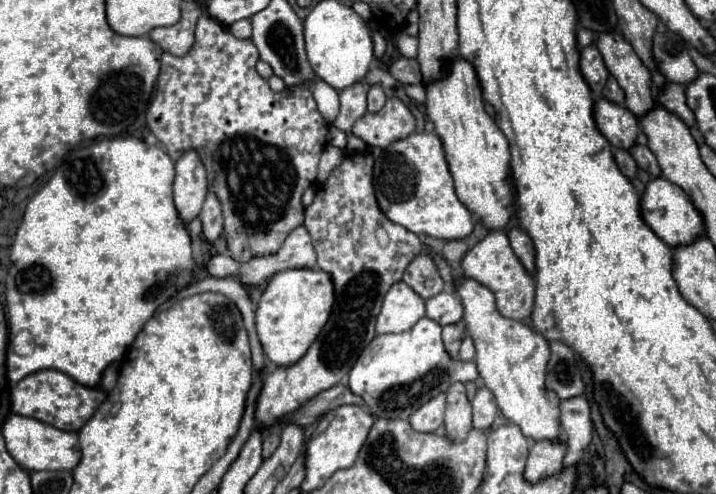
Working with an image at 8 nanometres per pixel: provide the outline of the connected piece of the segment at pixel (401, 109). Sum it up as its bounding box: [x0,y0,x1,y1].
[353,97,415,147]

